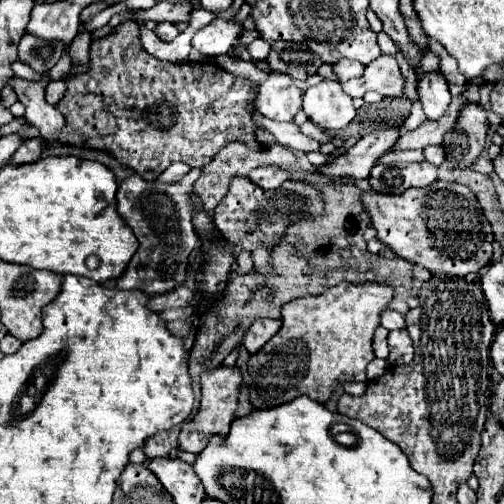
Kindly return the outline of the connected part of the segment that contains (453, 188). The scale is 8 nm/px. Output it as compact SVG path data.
M442 182L442 188L424 186L424 188L408 188L404 194L380 194L380 192L364 192L362 204L370 214L372 228L376 230L376 238L392 248L396 256L420 264L432 274L448 274L448 276L466 276L482 270L492 258L492 242L494 234L488 220L482 216L482 208L476 202L470 188L456 182Z

